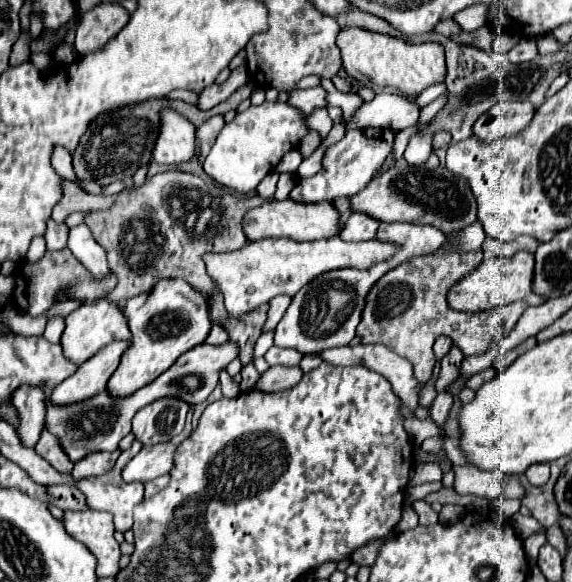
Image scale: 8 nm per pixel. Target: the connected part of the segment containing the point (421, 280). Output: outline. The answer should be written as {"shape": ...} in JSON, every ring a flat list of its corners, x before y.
{"shape":[[484,247,484,251,476,253,450,253,450,251,440,251,438,255,424,255,424,257,412,257,410,261,398,265,394,271,388,271,386,275,380,277,380,281,376,281,376,285,370,289,368,297,366,297,366,305,364,305,364,311,362,311,362,321,356,329,356,335,362,339,362,343,382,343,386,345,388,349,392,349,394,353,398,353,400,357,408,359,412,365,414,365,414,373,416,373,416,379,426,383,430,377,432,377,432,369,434,369,434,363,436,363,436,357,434,357,434,351,432,351,432,345,436,341,436,337,440,335,446,335,450,337,460,349,464,355,476,355,476,353,482,353,486,351,494,341,498,341,500,337,508,335,512,331,512,327,516,325,518,317,522,315,522,311,526,309,524,303,512,303,512,305,506,305,502,307,502,323,500,323,500,313,498,309,494,311,482,311,482,313,462,313,462,311,454,311,448,307,446,303,446,293,448,289,464,275,468,275,472,269,476,269,480,263,487,257,500,257,503,255,502,251,498,251,498,255,490,255]]}

